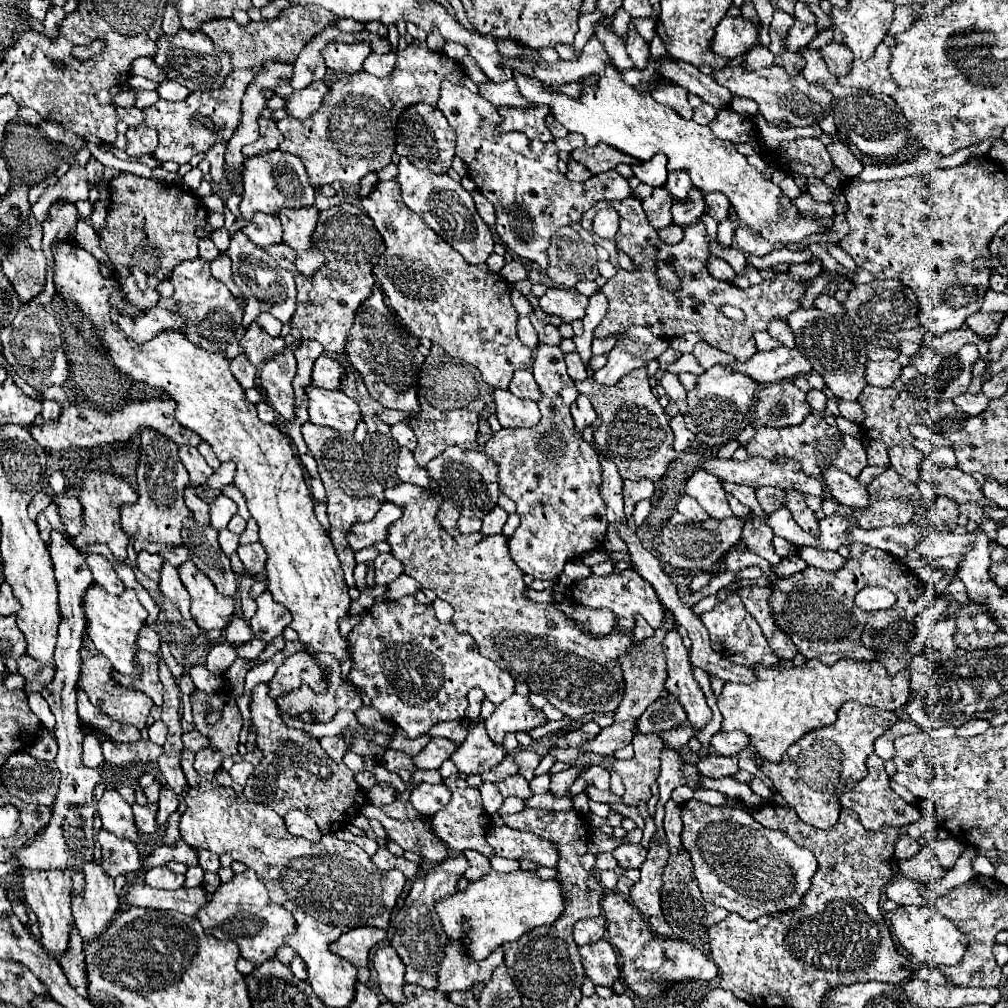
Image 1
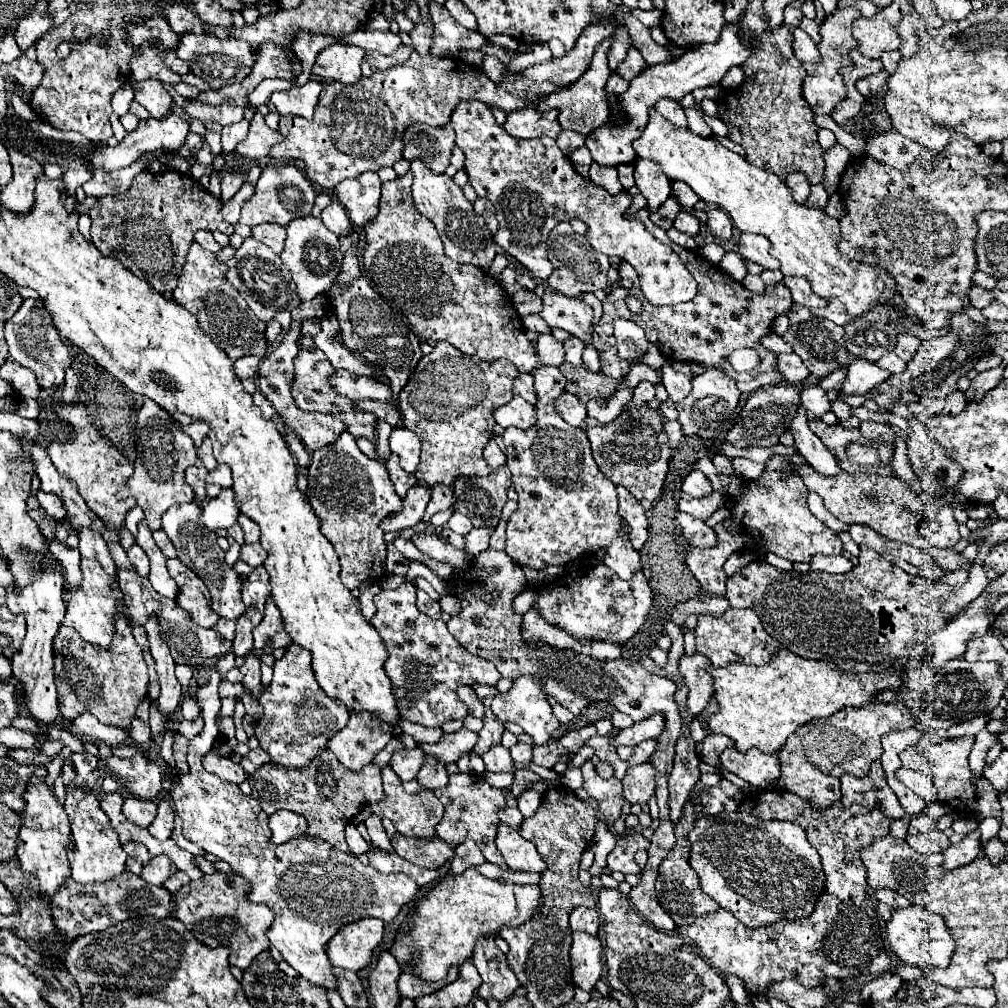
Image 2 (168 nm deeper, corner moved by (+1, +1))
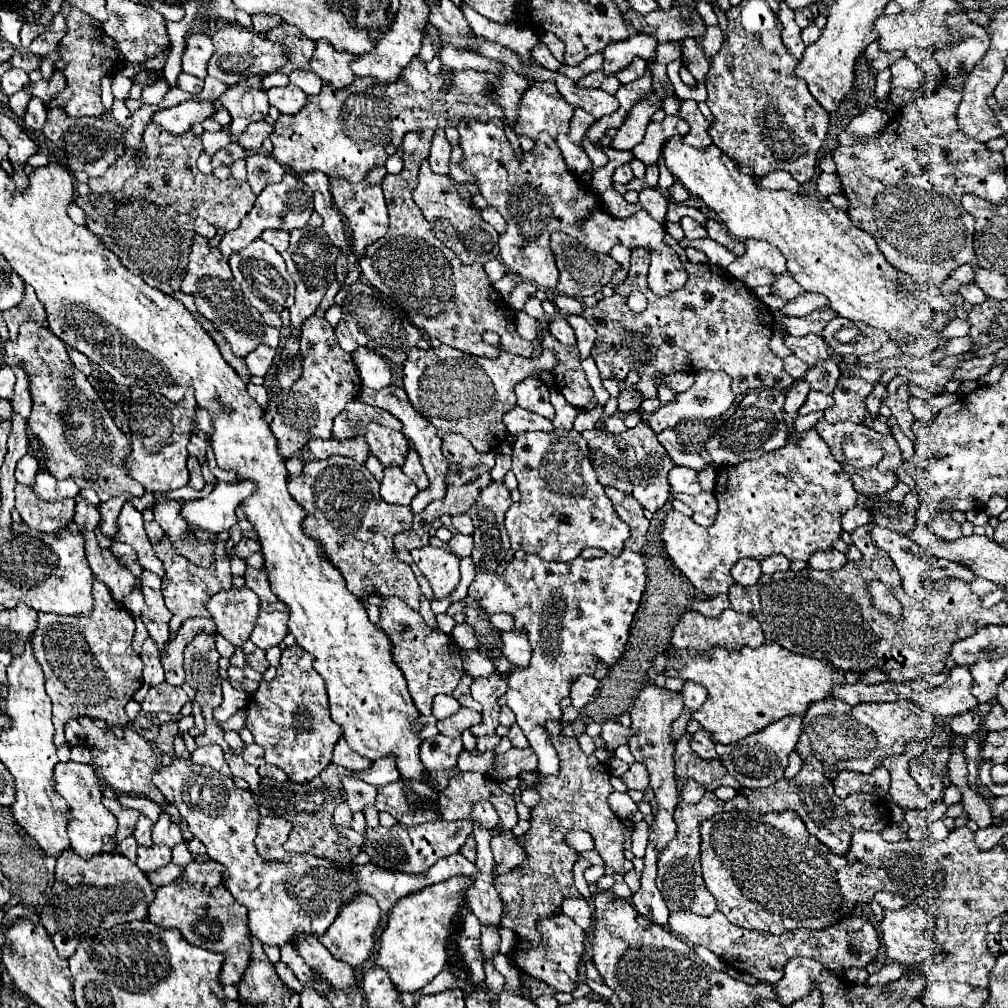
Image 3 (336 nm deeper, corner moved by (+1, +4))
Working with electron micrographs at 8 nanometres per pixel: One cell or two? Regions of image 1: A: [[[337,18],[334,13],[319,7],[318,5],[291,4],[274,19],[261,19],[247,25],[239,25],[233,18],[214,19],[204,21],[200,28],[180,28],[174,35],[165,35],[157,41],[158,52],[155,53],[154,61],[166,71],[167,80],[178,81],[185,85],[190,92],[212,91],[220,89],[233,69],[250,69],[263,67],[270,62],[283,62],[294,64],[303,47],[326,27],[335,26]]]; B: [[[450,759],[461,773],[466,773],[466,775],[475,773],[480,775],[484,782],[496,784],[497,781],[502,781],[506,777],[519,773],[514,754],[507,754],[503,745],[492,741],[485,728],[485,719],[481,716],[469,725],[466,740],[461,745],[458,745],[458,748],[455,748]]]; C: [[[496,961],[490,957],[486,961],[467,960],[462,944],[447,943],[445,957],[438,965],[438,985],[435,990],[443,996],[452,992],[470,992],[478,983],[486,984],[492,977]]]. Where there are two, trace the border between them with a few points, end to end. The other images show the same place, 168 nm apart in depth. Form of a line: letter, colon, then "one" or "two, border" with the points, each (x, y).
A: two, border (199, 29), (215, 45), (228, 51), (233, 68)
B: two, border (507, 754), (493, 766), (481, 776)
C: one

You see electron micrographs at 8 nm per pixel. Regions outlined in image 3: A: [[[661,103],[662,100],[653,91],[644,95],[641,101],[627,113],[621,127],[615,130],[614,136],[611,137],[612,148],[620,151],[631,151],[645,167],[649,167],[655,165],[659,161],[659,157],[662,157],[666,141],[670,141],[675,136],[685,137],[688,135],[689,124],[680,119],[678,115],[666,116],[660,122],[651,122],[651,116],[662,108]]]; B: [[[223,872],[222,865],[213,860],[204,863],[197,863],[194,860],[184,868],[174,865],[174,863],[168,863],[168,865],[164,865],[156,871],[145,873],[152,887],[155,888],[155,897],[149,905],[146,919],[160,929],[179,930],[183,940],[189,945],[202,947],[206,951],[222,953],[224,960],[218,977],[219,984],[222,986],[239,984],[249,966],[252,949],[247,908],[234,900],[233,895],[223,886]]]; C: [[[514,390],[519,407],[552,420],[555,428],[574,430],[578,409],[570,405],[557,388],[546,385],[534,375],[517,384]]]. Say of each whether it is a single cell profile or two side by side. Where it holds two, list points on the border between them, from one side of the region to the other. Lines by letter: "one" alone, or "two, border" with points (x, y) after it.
A: two, border (650, 121), (646, 125), (640, 143), (630, 150)
B: two, border (182, 868), (177, 878), (170, 883), (155, 888)
C: two, border (551, 387), (549, 389), (549, 401), (554, 408), (553, 419)

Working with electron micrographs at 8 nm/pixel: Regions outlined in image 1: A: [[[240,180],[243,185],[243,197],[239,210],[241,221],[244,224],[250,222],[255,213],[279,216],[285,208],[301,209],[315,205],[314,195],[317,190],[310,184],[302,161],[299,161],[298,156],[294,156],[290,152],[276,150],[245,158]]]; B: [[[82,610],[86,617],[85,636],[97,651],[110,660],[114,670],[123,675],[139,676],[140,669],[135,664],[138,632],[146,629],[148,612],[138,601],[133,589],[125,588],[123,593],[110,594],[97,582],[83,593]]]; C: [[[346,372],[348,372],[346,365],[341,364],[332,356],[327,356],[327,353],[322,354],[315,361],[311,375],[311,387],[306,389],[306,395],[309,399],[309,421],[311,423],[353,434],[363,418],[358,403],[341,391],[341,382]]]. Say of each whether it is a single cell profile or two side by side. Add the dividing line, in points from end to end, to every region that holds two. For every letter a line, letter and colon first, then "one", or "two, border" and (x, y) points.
A: one
B: one
C: two, border (311, 386), (326, 388), (340, 390)

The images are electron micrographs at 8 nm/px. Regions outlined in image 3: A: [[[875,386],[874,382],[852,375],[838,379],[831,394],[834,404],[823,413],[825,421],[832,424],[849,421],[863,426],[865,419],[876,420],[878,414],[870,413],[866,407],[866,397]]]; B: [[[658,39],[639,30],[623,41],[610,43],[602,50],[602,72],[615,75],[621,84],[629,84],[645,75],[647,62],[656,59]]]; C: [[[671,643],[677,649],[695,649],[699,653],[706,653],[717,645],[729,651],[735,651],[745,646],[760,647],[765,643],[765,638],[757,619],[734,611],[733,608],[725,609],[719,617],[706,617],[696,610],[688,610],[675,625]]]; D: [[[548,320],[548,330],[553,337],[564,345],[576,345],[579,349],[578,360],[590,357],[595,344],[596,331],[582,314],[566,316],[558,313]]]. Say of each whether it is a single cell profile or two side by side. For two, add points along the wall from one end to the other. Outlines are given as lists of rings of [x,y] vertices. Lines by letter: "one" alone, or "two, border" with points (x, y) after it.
A: one
B: two, border (646, 62), (640, 56), (635, 56), (627, 66), (614, 74)
C: one
D: two, border (566, 316), (565, 318), (574, 333), (576, 344)

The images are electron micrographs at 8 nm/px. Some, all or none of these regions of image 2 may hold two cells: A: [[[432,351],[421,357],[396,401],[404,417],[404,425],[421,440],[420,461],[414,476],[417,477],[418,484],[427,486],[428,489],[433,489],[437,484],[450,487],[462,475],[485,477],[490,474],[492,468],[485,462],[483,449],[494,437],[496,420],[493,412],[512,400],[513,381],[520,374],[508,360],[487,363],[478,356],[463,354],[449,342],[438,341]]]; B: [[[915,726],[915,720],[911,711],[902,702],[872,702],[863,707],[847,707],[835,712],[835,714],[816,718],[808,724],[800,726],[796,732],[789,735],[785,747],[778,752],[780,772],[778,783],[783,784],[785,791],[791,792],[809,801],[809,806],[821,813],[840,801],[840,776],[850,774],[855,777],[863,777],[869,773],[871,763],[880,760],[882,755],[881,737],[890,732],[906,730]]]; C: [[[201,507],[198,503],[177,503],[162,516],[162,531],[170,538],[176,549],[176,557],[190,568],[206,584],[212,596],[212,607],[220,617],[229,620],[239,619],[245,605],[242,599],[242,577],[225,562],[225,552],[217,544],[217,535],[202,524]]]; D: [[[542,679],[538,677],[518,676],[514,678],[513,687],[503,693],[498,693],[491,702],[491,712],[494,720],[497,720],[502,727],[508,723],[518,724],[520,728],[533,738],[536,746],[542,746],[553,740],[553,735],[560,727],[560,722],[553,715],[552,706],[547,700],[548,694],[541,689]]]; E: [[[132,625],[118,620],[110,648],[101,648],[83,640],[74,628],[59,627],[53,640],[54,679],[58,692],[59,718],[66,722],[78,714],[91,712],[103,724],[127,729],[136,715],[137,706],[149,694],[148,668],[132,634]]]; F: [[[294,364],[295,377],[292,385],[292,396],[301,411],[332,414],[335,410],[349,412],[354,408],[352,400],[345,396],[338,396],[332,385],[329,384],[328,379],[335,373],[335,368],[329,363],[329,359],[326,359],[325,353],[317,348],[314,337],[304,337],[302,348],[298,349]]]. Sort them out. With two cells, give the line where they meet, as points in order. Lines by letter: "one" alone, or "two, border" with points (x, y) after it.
A: one
B: one
C: one
D: one
E: one
F: one

